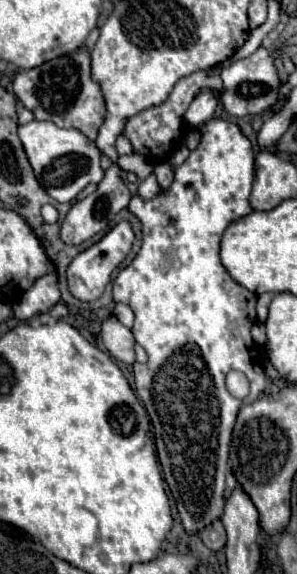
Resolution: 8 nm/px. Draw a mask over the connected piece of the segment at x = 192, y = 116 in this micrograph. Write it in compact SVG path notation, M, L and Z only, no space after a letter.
M205 92L205 94L197 94L195 100L191 102L191 106L185 112L185 122L189 126L203 126L207 120L213 118L213 112L217 108L217 98L213 92Z

